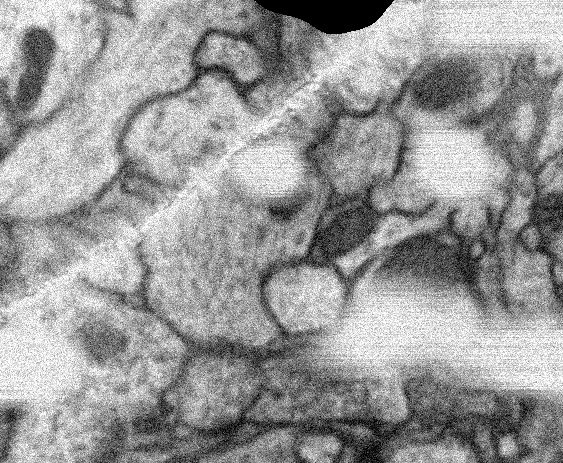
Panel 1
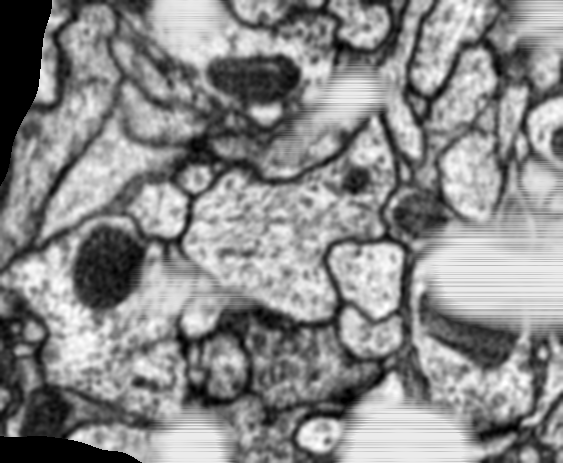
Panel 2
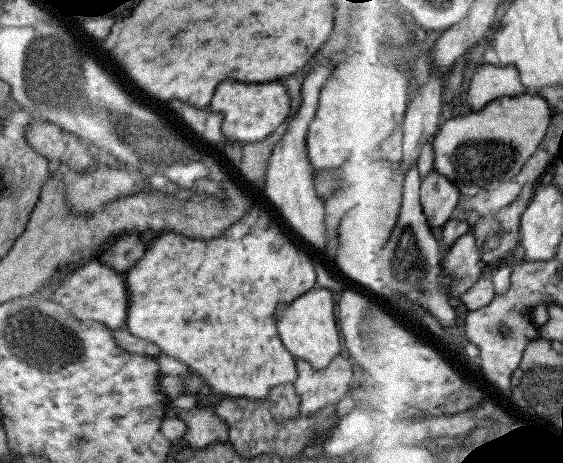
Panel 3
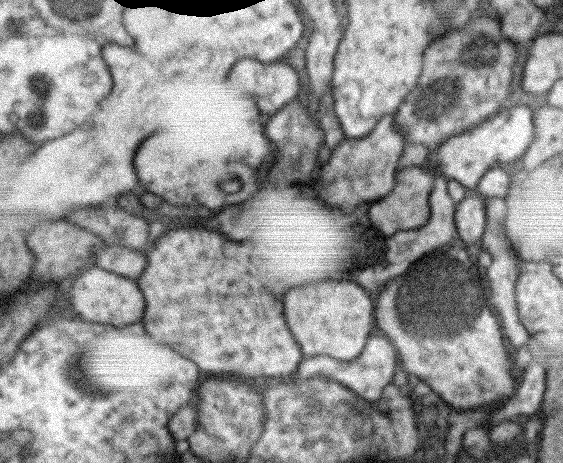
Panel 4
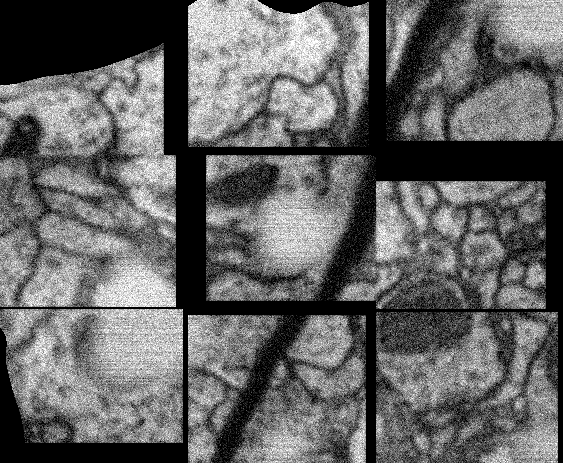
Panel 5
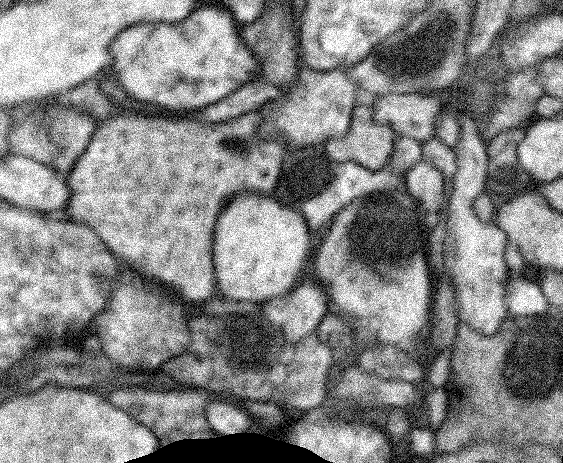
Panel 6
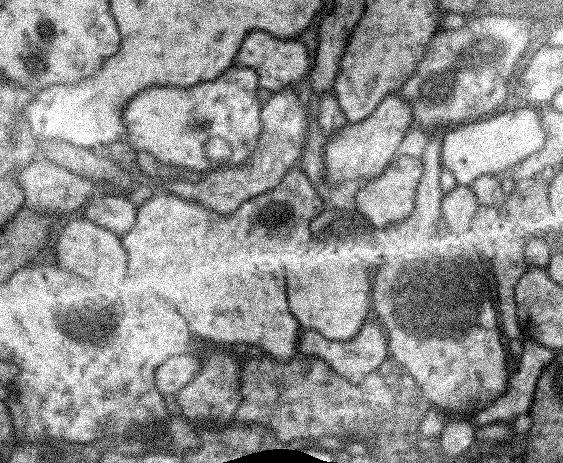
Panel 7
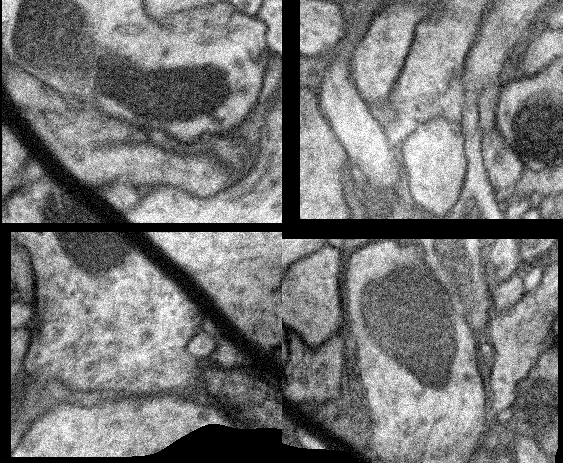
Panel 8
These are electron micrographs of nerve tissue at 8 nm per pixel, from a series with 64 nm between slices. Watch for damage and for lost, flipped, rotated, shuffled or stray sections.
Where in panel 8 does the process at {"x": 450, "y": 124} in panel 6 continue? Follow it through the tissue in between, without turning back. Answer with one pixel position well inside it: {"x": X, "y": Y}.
{"x": 517, "y": 211}

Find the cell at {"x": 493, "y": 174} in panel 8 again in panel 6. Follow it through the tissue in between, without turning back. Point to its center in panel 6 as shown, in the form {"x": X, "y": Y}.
{"x": 426, "y": 184}

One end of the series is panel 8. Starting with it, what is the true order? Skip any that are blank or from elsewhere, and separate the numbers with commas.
8, 3, 2, 5, 7, 4, 1, 6

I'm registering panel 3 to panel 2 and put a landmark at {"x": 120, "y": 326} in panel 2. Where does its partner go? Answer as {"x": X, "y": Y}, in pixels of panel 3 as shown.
{"x": 74, "y": 387}

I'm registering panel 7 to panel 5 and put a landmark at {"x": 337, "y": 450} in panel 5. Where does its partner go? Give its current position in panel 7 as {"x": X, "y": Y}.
{"x": 347, "y": 433}

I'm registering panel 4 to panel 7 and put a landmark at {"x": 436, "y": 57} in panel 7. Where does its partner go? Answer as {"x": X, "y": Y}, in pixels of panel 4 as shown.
{"x": 429, "y": 63}

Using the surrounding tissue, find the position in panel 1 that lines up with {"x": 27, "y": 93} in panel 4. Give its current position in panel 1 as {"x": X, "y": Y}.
{"x": 25, "y": 54}

